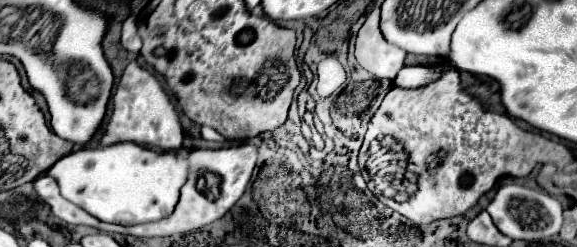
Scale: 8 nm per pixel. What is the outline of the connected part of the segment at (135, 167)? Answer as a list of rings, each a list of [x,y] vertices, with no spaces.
[[[115,143],[109,147],[99,147],[99,149],[73,151],[65,155],[63,159],[59,159],[47,173],[57,179],[61,187],[61,195],[67,201],[75,203],[77,207],[83,207],[89,215],[95,215],[107,223],[139,225],[139,223],[159,221],[173,213],[179,199],[179,189],[183,187],[185,177],[187,177],[187,161],[177,159],[173,153],[153,151],[137,143]]]

